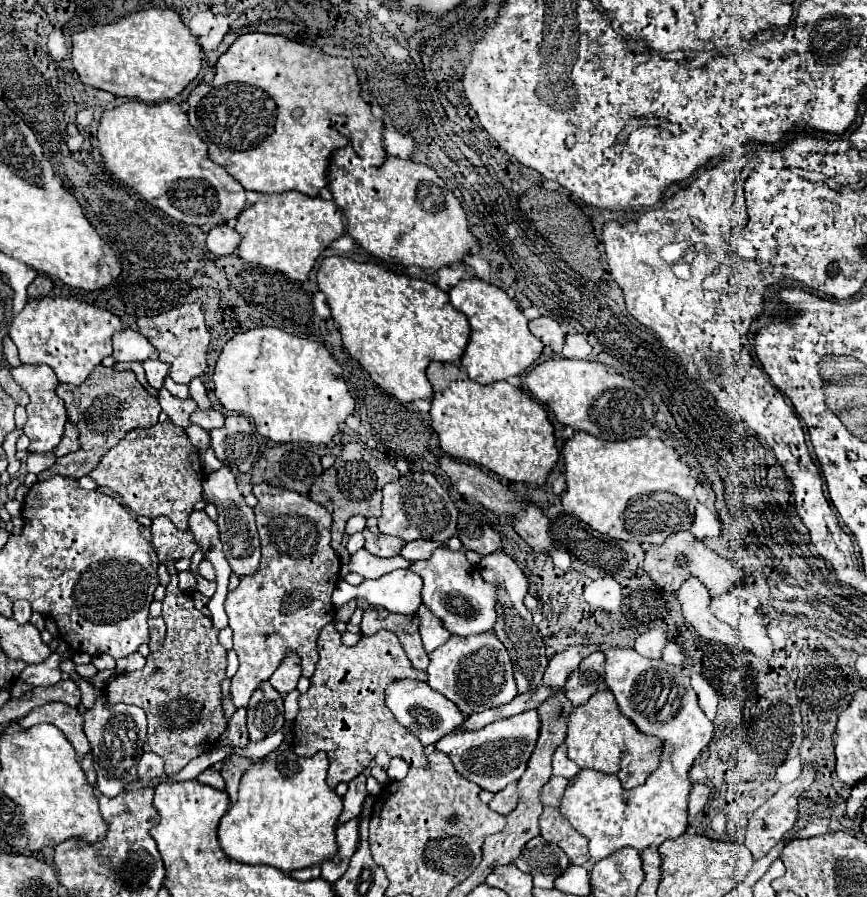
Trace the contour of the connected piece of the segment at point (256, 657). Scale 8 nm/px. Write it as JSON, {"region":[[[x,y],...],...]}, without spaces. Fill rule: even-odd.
{"region":[[[267,482],[253,486],[253,494],[259,500],[259,504],[255,506],[255,520],[261,540],[261,564],[255,574],[241,576],[239,586],[231,590],[225,600],[229,628],[233,630],[233,650],[237,652],[241,662],[237,674],[231,678],[233,704],[237,708],[247,706],[251,694],[271,678],[275,668],[279,668],[281,660],[291,650],[301,656],[301,676],[311,678],[319,658],[317,636],[321,628],[335,618],[331,594],[339,582],[341,570],[341,560],[331,548],[331,514],[323,506],[315,504],[307,496],[295,494],[293,490],[279,490],[275,486],[267,486]]]}

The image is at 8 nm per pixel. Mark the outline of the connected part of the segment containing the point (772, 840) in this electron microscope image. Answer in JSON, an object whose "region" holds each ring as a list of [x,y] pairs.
{"region":[[[805,764],[803,770],[801,770],[801,776],[797,780],[793,780],[791,784],[787,786],[781,786],[773,798],[769,798],[757,812],[753,812],[753,816],[749,818],[749,826],[747,826],[747,836],[745,836],[745,846],[751,850],[753,858],[759,860],[763,858],[765,854],[769,854],[769,850],[779,844],[785,836],[787,830],[791,830],[797,822],[797,798],[801,796],[803,790],[807,790],[807,786],[815,780],[815,774],[817,774],[817,766],[813,764]]]}

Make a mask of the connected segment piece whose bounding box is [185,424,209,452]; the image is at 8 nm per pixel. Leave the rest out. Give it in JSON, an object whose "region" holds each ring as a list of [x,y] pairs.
{"region":[[[191,424],[187,430],[187,436],[189,436],[189,440],[193,442],[193,446],[195,448],[199,448],[199,452],[203,452],[203,450],[207,450],[207,430],[203,430],[203,428],[199,428],[199,426],[195,426],[195,424]]]}

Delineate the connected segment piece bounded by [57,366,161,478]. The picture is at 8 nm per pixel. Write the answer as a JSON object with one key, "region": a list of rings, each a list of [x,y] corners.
{"region":[[[97,366],[95,372],[87,376],[87,380],[79,386],[57,386],[57,396],[65,400],[67,412],[71,412],[71,420],[79,426],[79,432],[95,432],[95,446],[85,442],[85,446],[77,454],[67,454],[57,460],[59,474],[81,478],[87,476],[103,458],[107,450],[111,450],[129,430],[133,428],[151,428],[158,423],[161,406],[155,396],[147,394],[147,390],[137,382],[133,372],[119,372],[113,368]]]}

